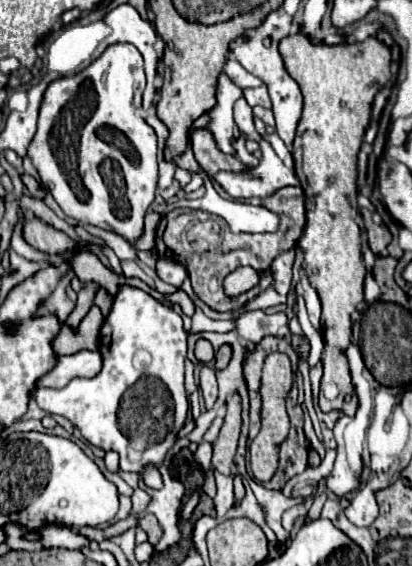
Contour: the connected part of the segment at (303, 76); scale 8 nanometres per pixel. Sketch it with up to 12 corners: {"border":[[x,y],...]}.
{"border":[[279,44],[305,106],[299,240],[319,295],[319,406],[355,416],[357,154],[389,48]]}

